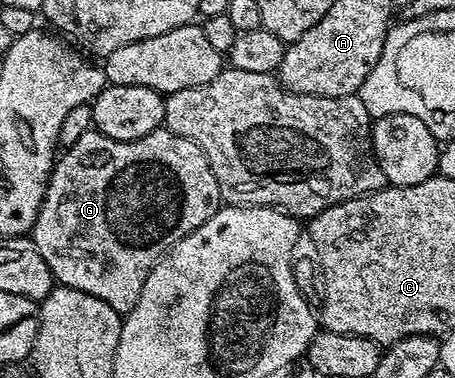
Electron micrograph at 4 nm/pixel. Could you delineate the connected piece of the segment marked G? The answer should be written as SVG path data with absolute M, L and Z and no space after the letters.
M93 127L86 131L86 135L82 135L82 139L78 139L78 143L67 146L55 158L52 174L48 176L48 192L44 194L42 207L38 211L38 219L34 219L30 236L34 247L38 247L38 255L46 259L46 267L50 267L53 278L63 288L86 291L86 295L94 295L94 299L102 299L102 303L110 303L110 307L114 307L116 313L126 315L134 307L134 303L138 303L138 295L142 295L142 283L146 283L146 275L156 266L157 261L186 235L202 227L202 223L206 223L206 219L213 217L221 207L218 179L214 179L214 171L202 147L198 147L198 143L177 133L171 133L169 129L163 127L150 131L150 135L142 135L142 139L133 141L110 139Z

